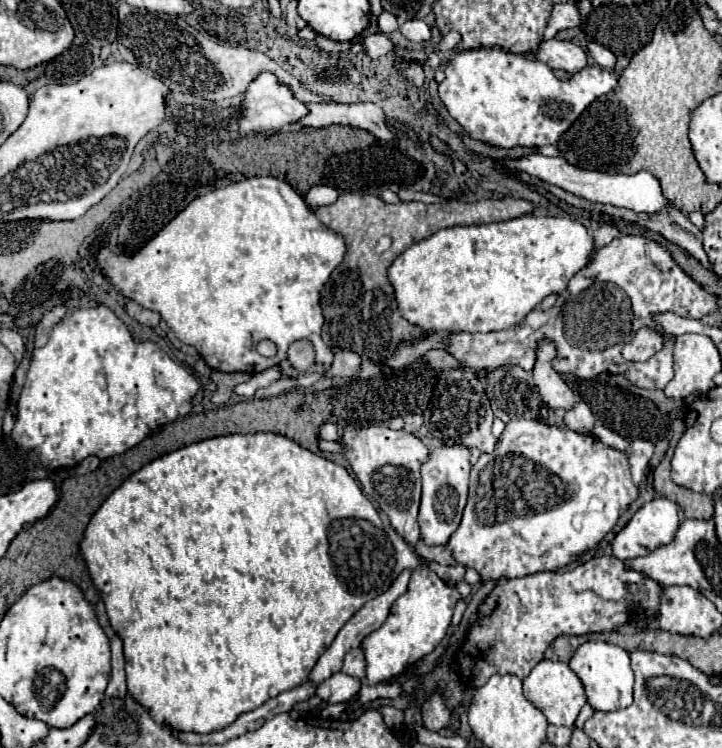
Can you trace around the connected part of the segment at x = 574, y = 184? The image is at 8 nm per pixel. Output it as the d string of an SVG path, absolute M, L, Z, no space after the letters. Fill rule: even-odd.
M529 155L517 161L503 161L507 167L517 169L517 171L525 171L533 177L539 177L551 185L557 185L565 191L571 191L577 197L589 199L593 203L609 203L615 207L625 207L637 213L661 213L663 209L671 209L667 197L661 191L661 183L659 179L651 173L651 171L639 171L635 175L623 175L623 173L605 173L605 171L595 171L595 169L583 169L577 165L571 165L567 159L563 157L543 157L543 155Z

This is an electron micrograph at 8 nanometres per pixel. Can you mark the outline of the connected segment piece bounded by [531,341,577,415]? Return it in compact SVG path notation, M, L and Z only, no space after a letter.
M541 341L539 349L537 349L537 363L535 363L535 369L531 371L531 375L539 389L543 403L553 407L559 415L563 415L575 407L577 397L563 383L559 373L553 371L553 367L551 367L553 359L555 359L555 345L551 341Z

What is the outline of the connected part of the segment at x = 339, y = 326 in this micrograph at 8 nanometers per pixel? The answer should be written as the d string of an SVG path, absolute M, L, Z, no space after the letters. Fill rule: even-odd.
M341 193L335 203L319 207L315 211L317 219L327 225L329 229L341 233L347 241L347 255L343 263L335 269L331 275L325 291L323 291L323 315L325 319L331 319L331 333L333 337L347 349L361 353L365 357L373 355L373 361L391 359L399 345L415 345L425 339L425 331L417 325L411 325L405 321L399 313L393 285L387 277L389 265L401 255L407 247L411 247L415 241L427 239L435 231L443 227L455 227L455 225L467 225L467 223L493 223L493 221L505 221L513 217L521 217L527 213L533 213L535 205L527 199L515 199L515 197L503 197L503 199L485 199L475 203L463 203L463 201L447 201L447 203L397 203L389 205L381 201L375 195L359 195L359 193ZM389 235L391 247L383 253L377 253L377 241Z

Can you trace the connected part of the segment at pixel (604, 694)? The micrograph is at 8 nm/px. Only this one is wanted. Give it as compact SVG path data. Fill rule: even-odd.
M587 641L583 643L569 661L569 667L577 673L585 687L587 701L595 711L619 711L633 703L633 669L629 663L629 653L617 645Z

